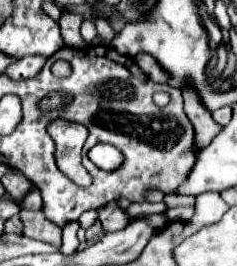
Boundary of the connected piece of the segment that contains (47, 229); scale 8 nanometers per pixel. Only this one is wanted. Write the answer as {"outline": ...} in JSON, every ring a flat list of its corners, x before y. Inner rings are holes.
{"outline":[[20,210,19,216,23,222,23,234,25,236,35,240,43,240,54,246,61,246,62,229,53,222,49,222,42,210]]}

